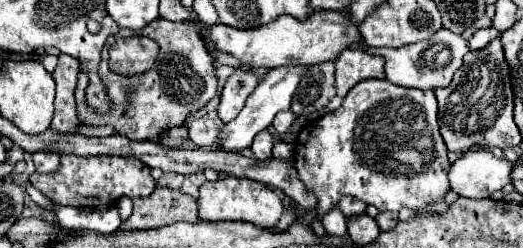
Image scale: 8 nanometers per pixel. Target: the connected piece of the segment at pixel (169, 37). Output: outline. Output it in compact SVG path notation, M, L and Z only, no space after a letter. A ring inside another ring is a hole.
M156 18L154 22L150 22L150 26L144 26L142 30L118 30L114 36L106 40L106 48L110 48L116 42L116 38L122 36L148 36L156 40L160 46L158 58L154 66L142 74L118 76L108 70L108 56L102 56L98 64L98 74L110 100L110 110L106 114L98 114L88 108L86 88L90 80L86 72L80 72L74 96L76 96L78 116L84 124L90 126L110 124L118 130L118 134L130 140L152 140L168 128L182 126L192 112L200 110L214 98L216 94L214 60L208 54L200 32L192 28L188 22L170 22L166 18Z

